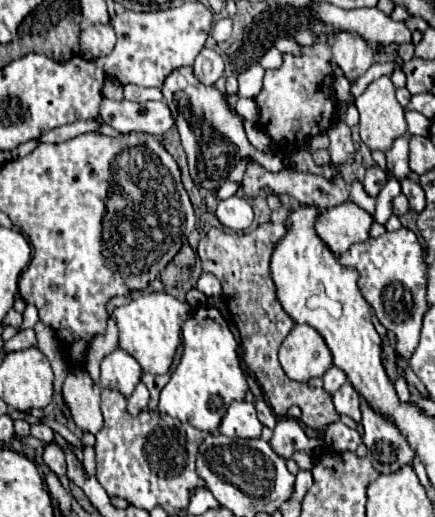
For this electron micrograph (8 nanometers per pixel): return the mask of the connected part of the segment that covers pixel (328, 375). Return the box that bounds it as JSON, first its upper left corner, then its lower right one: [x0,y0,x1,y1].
[323,368,347,394]

